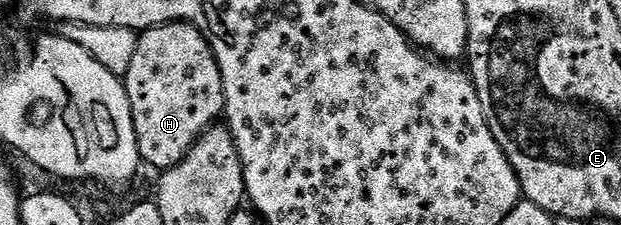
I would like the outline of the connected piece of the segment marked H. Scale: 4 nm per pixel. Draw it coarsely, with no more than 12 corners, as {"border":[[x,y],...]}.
{"border":[[190,22],[145,28],[123,76],[140,159],[184,160],[224,111]]}

